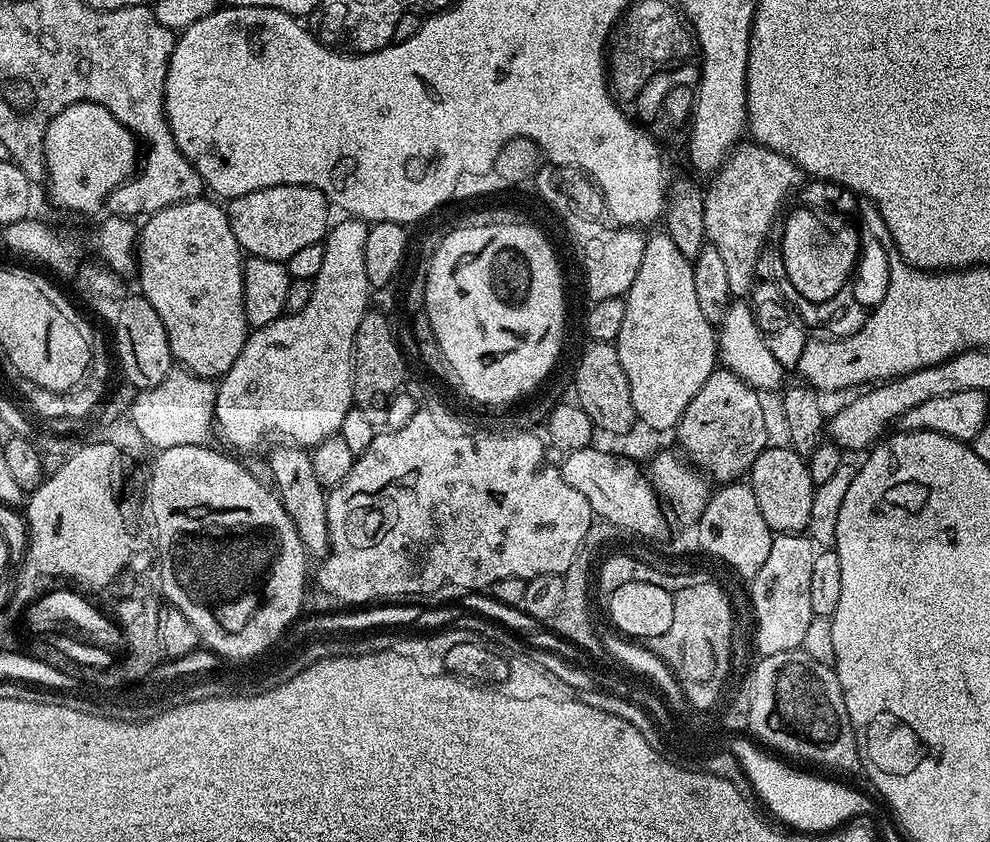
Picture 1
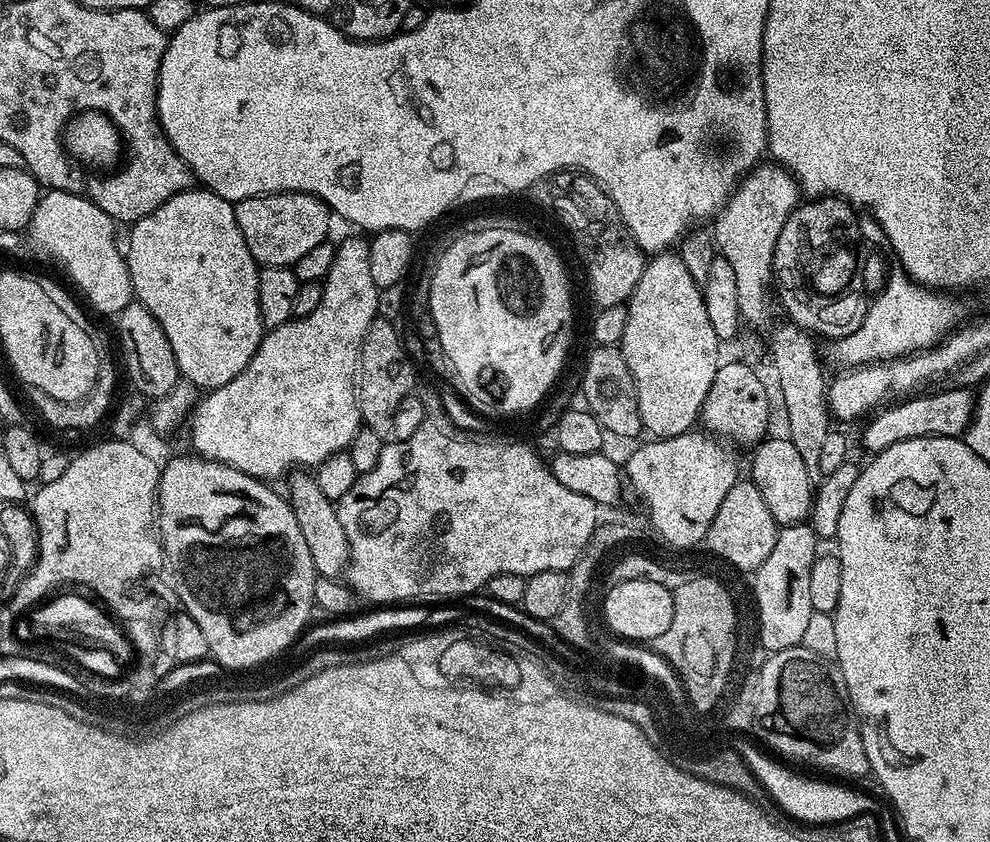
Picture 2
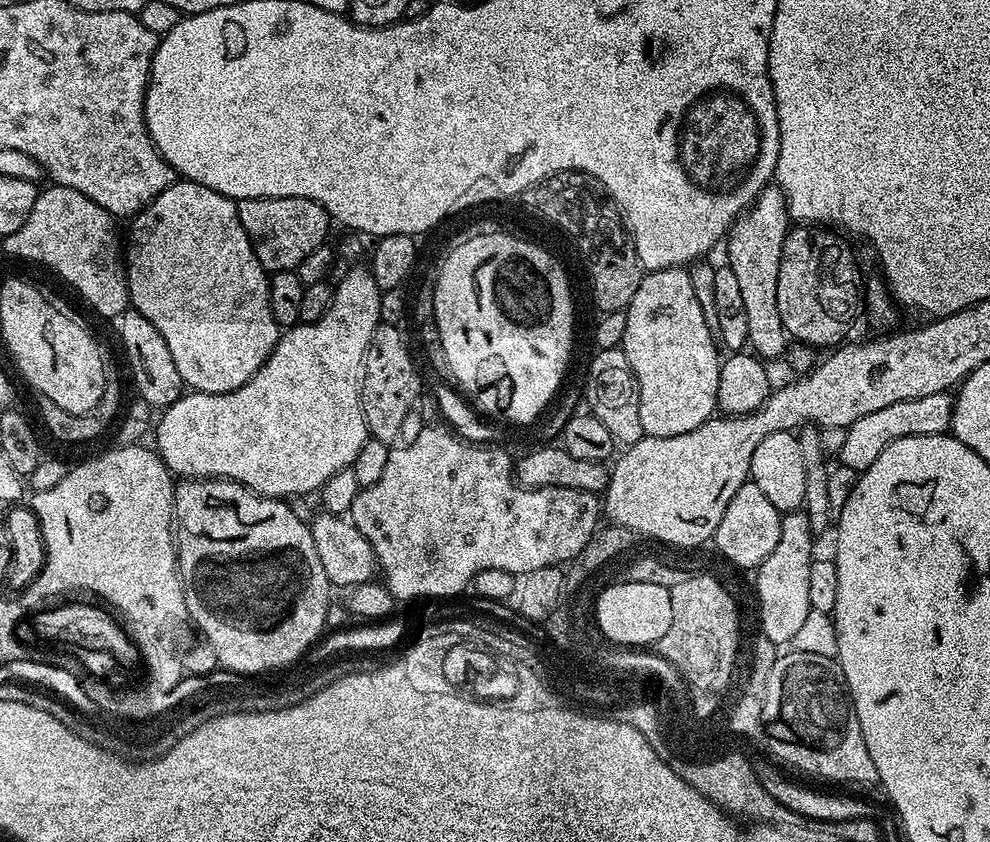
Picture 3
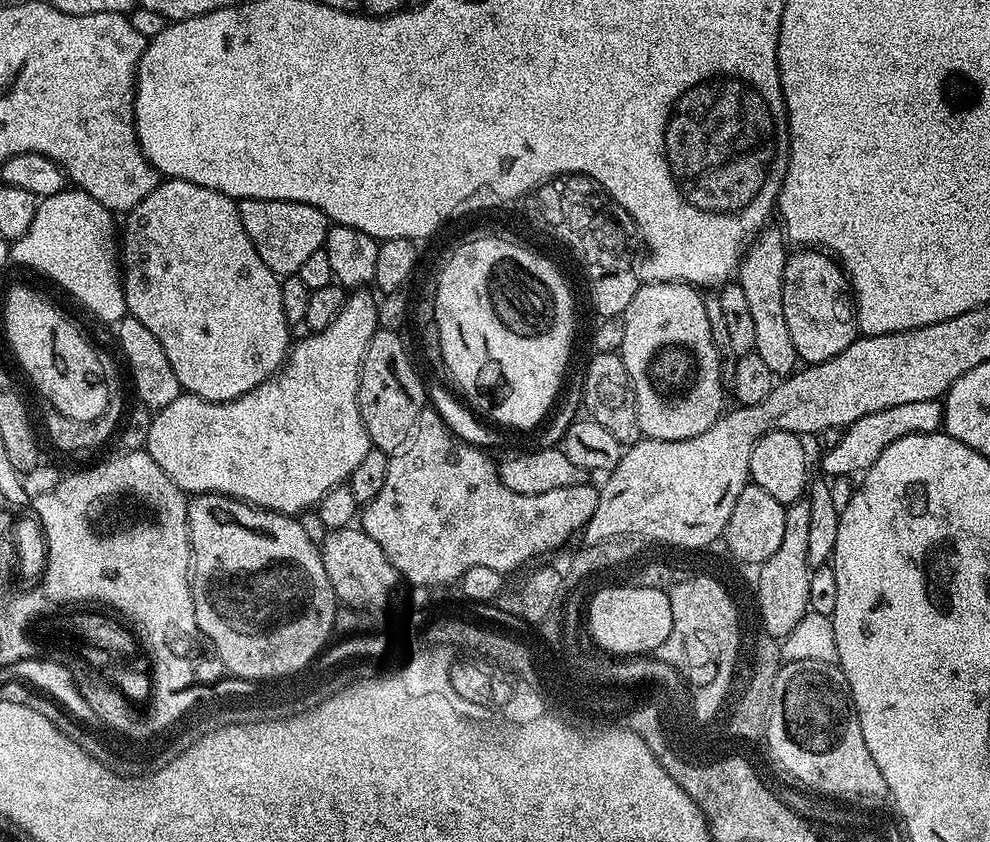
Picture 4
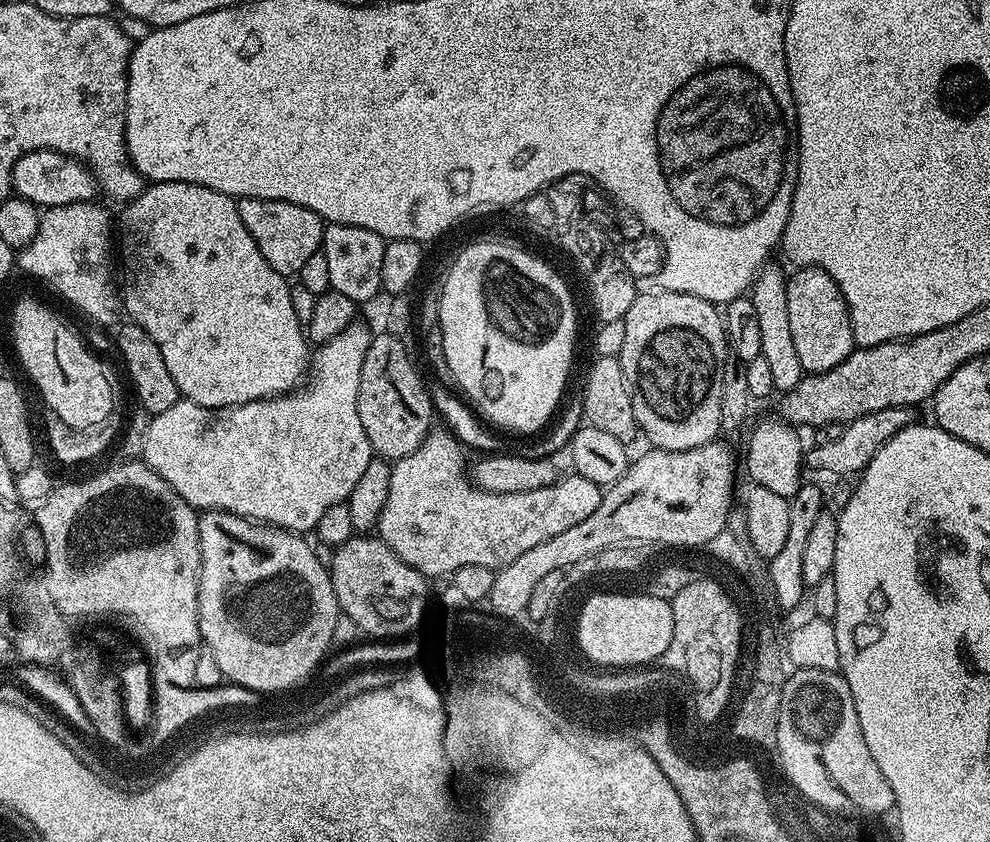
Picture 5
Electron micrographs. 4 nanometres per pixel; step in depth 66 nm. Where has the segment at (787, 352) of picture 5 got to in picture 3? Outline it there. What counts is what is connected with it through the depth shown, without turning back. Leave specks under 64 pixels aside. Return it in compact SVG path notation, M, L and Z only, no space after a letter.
M769 186L761 190L752 207L736 219L726 237L726 264L734 270L734 278L738 278L740 284L748 324L748 344L763 361L783 357L790 347L790 337L782 326L782 314L778 314L778 266L789 231L788 203L779 188Z

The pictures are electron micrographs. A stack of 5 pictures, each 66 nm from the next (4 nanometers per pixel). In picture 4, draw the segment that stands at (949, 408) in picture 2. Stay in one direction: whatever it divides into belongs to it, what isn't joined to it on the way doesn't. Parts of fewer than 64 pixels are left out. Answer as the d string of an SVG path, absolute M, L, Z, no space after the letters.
M940 400L926 402L905 402L902 406L890 406L886 410L878 410L874 414L866 414L866 418L858 418L858 422L844 429L838 446L827 449L820 460L820 468L825 477L836 476L859 477L874 466L874 462L894 442L907 436L930 434L941 431L944 422L944 406Z

